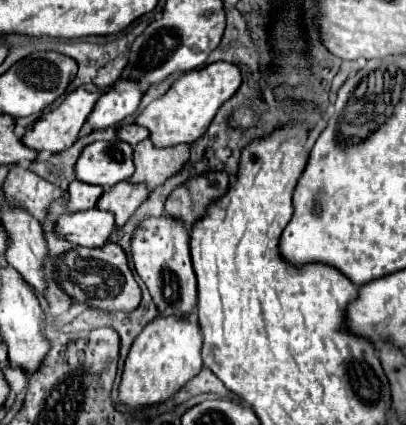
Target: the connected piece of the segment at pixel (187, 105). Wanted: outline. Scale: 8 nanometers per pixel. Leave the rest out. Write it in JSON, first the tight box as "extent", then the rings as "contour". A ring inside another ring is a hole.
{"extent":[136,62,242,148],"contour":[[[214,62],[204,68],[186,72],[170,86],[166,94],[150,102],[140,112],[140,116],[136,118],[136,124],[150,130],[150,140],[156,148],[176,146],[184,142],[190,144],[206,132],[206,126],[210,126],[218,108],[236,94],[240,82],[242,82],[240,70],[230,62]]]}

